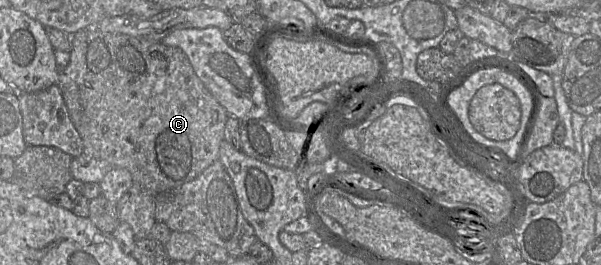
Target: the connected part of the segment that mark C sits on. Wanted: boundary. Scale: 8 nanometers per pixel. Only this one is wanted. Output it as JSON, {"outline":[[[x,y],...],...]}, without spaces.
{"outline":[[[89,27],[71,36],[70,60],[68,65],[59,71],[57,85],[61,91],[69,116],[82,139],[82,155],[92,157],[109,168],[127,169],[132,176],[135,188],[152,196],[157,196],[192,181],[207,167],[219,160],[219,148],[224,140],[224,129],[229,114],[213,97],[200,78],[196,75],[189,59],[182,50],[170,47],[161,41],[120,33],[107,33]]]}

